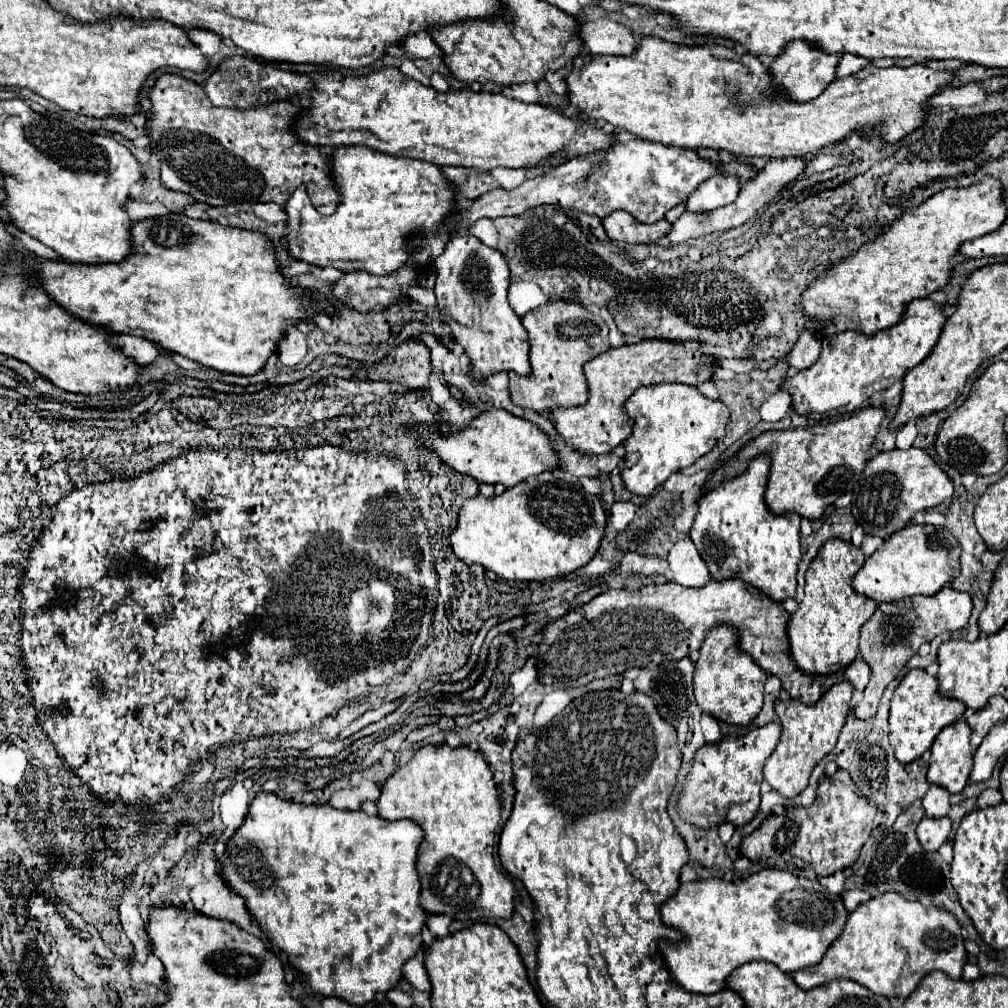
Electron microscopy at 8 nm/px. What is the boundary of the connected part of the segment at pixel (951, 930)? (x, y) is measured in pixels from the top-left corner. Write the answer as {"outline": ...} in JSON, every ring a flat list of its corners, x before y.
{"outline":[[888,892,850,912,842,938,828,948,822,962,798,970,794,982,802,990,812,990,834,978,850,978,874,994,886,998,908,998,918,982,932,970,940,970,952,980,960,980,966,960,968,954,960,924,948,910,936,906,926,908,918,900,908,900,902,894]]}

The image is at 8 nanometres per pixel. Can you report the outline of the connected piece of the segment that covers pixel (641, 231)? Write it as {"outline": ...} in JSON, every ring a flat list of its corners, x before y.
{"outline":[[612,212,602,224,610,240,626,244,652,244,672,230,672,224,668,220,660,220,656,224,640,224,626,212]]}

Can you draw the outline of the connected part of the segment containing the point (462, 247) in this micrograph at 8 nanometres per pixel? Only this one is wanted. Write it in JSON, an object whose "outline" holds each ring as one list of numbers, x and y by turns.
{"outline":[[454,234,434,266,434,292,438,308,452,328,454,340,470,358,470,376,476,380,486,380,488,376,498,372,516,372,518,376,530,376,528,336,520,316,516,316,508,302,510,272,504,256,498,250,484,246,470,234]]}

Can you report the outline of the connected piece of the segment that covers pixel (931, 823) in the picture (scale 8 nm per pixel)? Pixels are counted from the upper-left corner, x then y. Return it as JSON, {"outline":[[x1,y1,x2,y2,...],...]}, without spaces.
{"outline":[[944,816,944,818,922,818,922,822,916,828,916,836,926,850,934,852,948,840,950,826,952,826,952,820,948,816]]}

